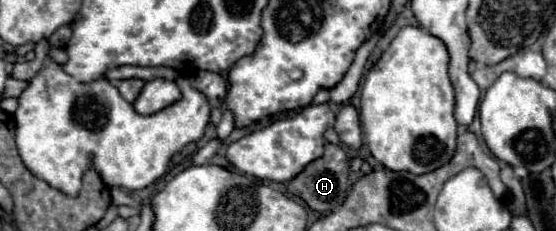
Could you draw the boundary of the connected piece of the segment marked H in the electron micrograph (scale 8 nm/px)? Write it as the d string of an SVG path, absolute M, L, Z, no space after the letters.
M327 143L325 153L311 161L299 175L295 175L291 181L287 181L287 191L299 199L303 199L313 211L325 213L337 209L345 201L345 193L349 187L349 159L341 145Z

